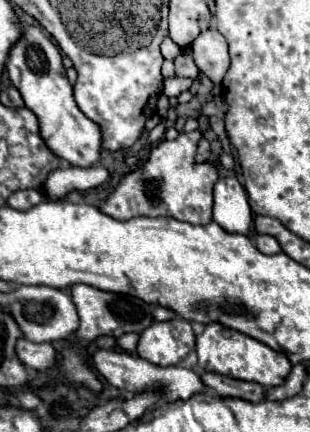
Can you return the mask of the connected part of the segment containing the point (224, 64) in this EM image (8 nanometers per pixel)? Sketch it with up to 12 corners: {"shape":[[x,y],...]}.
{"shape":[[217,29],[193,41],[201,73],[221,83],[229,69],[227,41]]}

